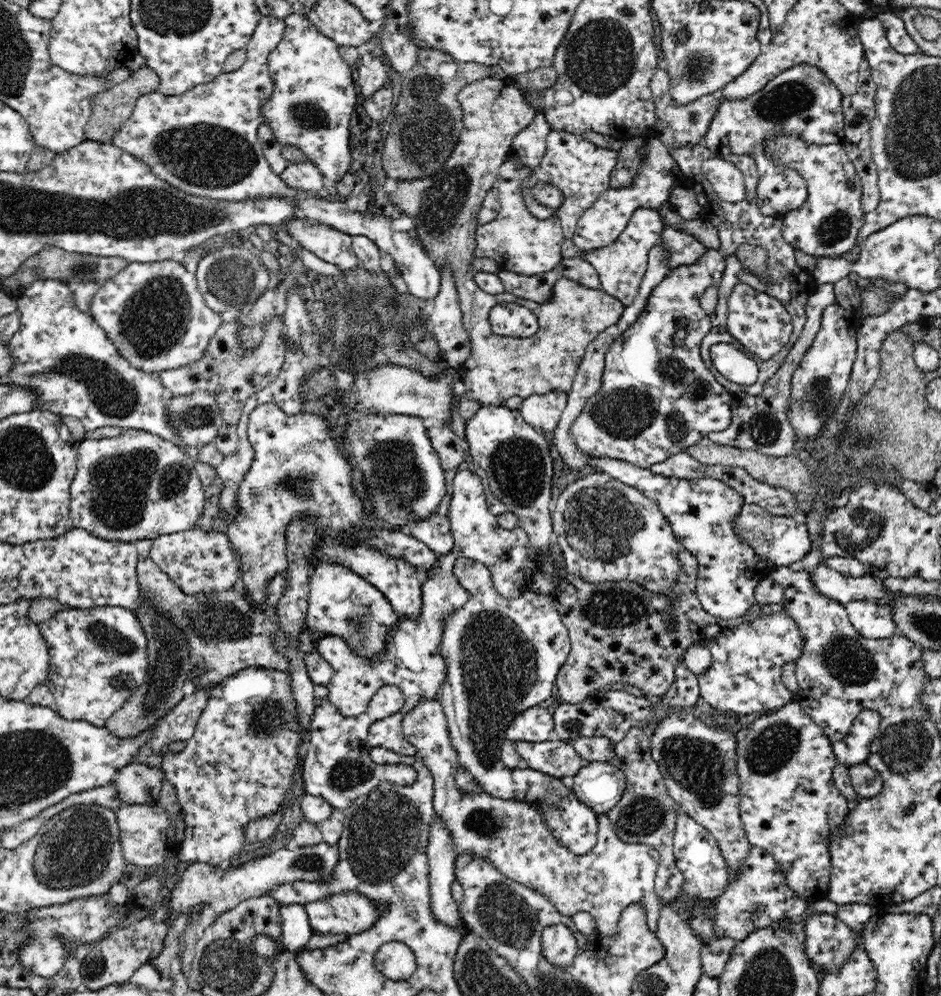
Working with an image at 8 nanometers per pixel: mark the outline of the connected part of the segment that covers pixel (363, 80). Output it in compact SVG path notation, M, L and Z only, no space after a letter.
M366 47L362 49L359 63L357 64L358 80L361 93L365 100L374 96L375 92L386 82L386 64L381 57L373 55L372 51Z

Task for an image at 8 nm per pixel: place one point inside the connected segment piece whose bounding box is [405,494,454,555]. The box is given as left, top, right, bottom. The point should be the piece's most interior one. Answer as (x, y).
(434, 531)

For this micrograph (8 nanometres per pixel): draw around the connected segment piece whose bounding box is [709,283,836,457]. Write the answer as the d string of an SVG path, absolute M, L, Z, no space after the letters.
M833 284L819 285L816 292L808 297L806 302L806 315L808 315L808 322L804 324L804 330L800 334L800 338L796 340L796 344L792 346L788 356L783 361L779 370L772 376L764 388L760 396L750 396L745 392L739 392L732 395L731 411L732 422L727 429L721 430L722 432L714 432L709 435L709 440L718 445L730 446L733 448L756 451L768 456L788 456L795 453L794 443L797 442L794 427L790 424L787 417L787 412L790 404L791 381L794 372L800 367L802 357L816 334L820 331L822 324L822 312L824 308L830 304L836 303L834 297Z

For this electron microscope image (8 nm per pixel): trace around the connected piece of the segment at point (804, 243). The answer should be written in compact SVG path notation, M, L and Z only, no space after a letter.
M777 131L764 140L764 151L776 163L796 169L806 179L805 203L781 216L784 240L810 256L837 258L850 252L864 224L865 214L860 203L862 182L842 144L807 144Z

